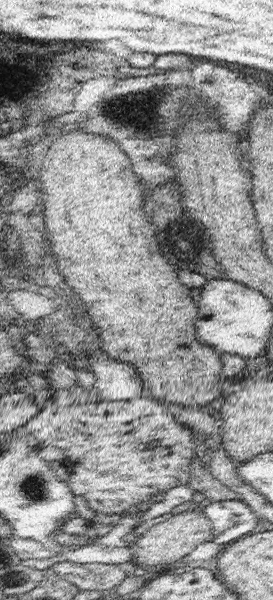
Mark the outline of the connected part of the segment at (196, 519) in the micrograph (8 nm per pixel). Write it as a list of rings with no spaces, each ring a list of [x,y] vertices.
[[[186,511],[175,516],[167,516],[145,527],[137,543],[140,550],[135,556],[138,559],[139,566],[155,573],[160,565],[180,562],[180,559],[188,557],[198,545],[212,542],[213,539],[214,527],[212,521],[205,516],[203,511]]]

